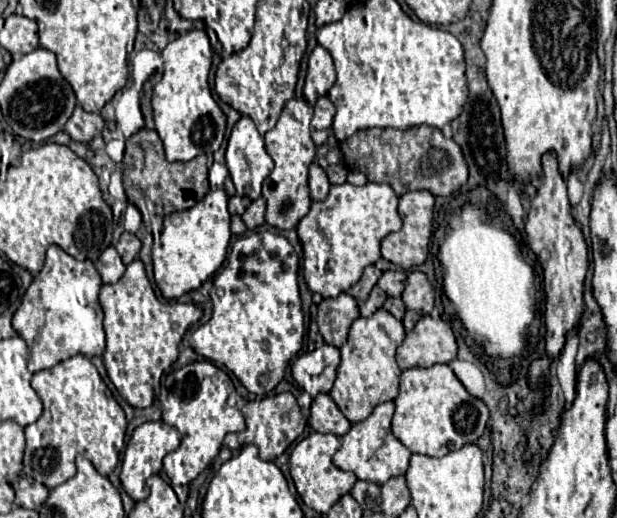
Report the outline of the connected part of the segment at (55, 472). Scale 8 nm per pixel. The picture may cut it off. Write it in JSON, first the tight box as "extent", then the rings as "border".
{"extent":[23,354,127,488],"border":[[[83,354],[71,356],[49,370],[39,370],[37,374],[33,374],[31,386],[43,402],[43,414],[37,422],[25,426],[25,436],[27,436],[27,448],[23,458],[25,474],[31,474],[35,480],[45,484],[47,488],[55,488],[75,474],[75,456],[83,454],[85,458],[93,462],[93,466],[97,468],[101,476],[109,476],[119,462],[119,452],[125,448],[127,420],[125,420],[123,408],[117,404],[115,396],[111,394],[107,384],[101,380],[93,362]]]}

